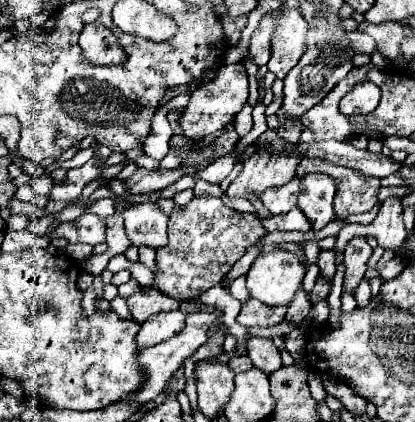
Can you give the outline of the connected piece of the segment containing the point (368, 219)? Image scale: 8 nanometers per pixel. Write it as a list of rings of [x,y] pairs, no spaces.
[[[377,203],[370,212],[367,213],[362,213],[362,214],[355,214],[355,215],[350,215],[347,218],[341,218],[338,216],[335,216],[334,219],[338,220],[344,220],[346,222],[355,222],[363,225],[370,224],[377,216],[378,211],[379,211],[380,204]]]

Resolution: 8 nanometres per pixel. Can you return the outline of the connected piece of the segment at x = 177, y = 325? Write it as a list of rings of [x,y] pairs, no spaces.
[[[172,310],[172,312],[160,312],[142,322],[142,328],[138,332],[138,346],[148,348],[156,346],[162,340],[172,338],[180,330],[184,330],[186,314],[182,310]]]

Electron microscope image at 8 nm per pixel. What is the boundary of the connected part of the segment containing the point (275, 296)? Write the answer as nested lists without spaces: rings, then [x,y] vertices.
[[[270,250],[260,254],[250,266],[246,286],[252,298],[268,306],[282,306],[294,300],[296,290],[302,286],[304,272],[296,254]]]

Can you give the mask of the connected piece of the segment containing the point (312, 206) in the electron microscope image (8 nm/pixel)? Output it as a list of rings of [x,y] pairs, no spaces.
[[[306,174],[300,178],[300,188],[298,208],[308,214],[312,232],[318,232],[334,218],[332,198],[336,194],[336,182],[326,174]]]

